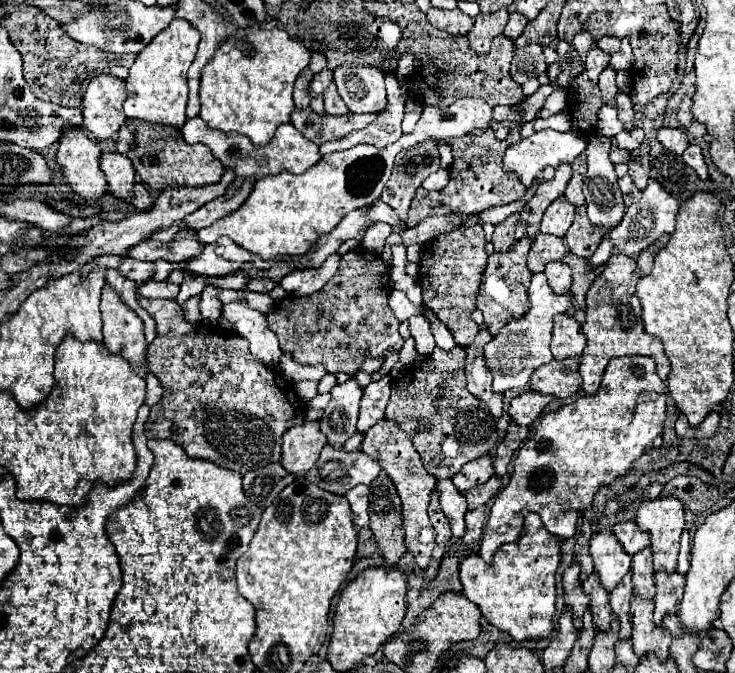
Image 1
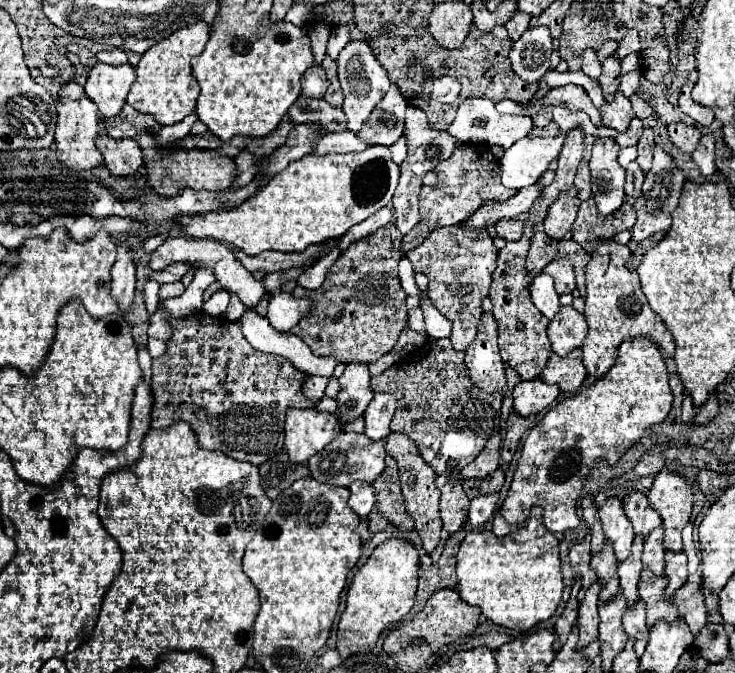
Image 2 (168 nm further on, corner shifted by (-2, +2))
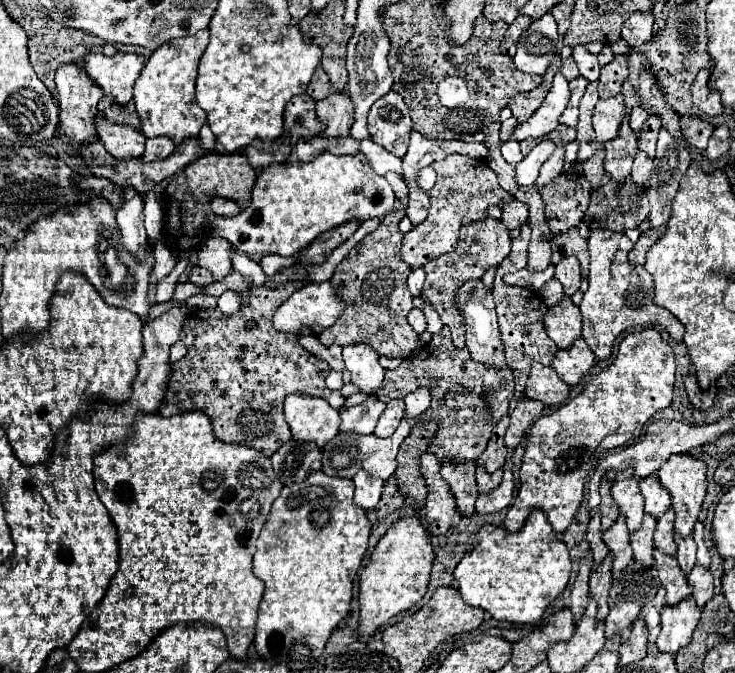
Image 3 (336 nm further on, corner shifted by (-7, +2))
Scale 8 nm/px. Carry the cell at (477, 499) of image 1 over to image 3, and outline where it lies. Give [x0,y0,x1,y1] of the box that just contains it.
[476,466,502,492]

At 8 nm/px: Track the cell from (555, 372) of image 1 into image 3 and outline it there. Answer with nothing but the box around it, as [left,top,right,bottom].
[552,338,596,386]

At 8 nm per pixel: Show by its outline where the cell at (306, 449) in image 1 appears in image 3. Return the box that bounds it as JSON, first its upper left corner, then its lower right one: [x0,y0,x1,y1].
[284,394,340,448]

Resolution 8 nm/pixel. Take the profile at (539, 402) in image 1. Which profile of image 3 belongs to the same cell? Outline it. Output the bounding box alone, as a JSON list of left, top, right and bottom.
[524,364,570,406]

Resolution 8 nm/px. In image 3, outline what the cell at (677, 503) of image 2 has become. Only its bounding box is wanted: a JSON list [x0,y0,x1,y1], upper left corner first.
[658,454,708,536]

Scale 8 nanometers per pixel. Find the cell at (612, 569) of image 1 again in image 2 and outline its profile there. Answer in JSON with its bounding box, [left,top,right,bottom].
[599,498,633,562]

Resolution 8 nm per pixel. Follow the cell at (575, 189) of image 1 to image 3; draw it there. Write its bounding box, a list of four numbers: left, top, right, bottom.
[578,148,604,190]

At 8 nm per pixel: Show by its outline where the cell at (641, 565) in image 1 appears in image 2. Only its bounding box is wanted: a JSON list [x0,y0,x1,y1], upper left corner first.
[643,526,665,576]

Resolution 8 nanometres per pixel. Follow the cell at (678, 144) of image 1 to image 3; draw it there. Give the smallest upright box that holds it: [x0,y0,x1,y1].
[680,116,714,150]

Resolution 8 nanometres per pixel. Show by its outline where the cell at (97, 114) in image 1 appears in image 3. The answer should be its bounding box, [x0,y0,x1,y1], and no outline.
[84,54,146,104]

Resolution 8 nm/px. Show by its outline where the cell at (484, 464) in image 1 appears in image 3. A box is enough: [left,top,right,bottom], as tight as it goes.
[476,416,510,474]

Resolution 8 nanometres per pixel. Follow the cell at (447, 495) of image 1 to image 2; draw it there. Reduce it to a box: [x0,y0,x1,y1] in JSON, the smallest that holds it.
[457,520,563,632]

